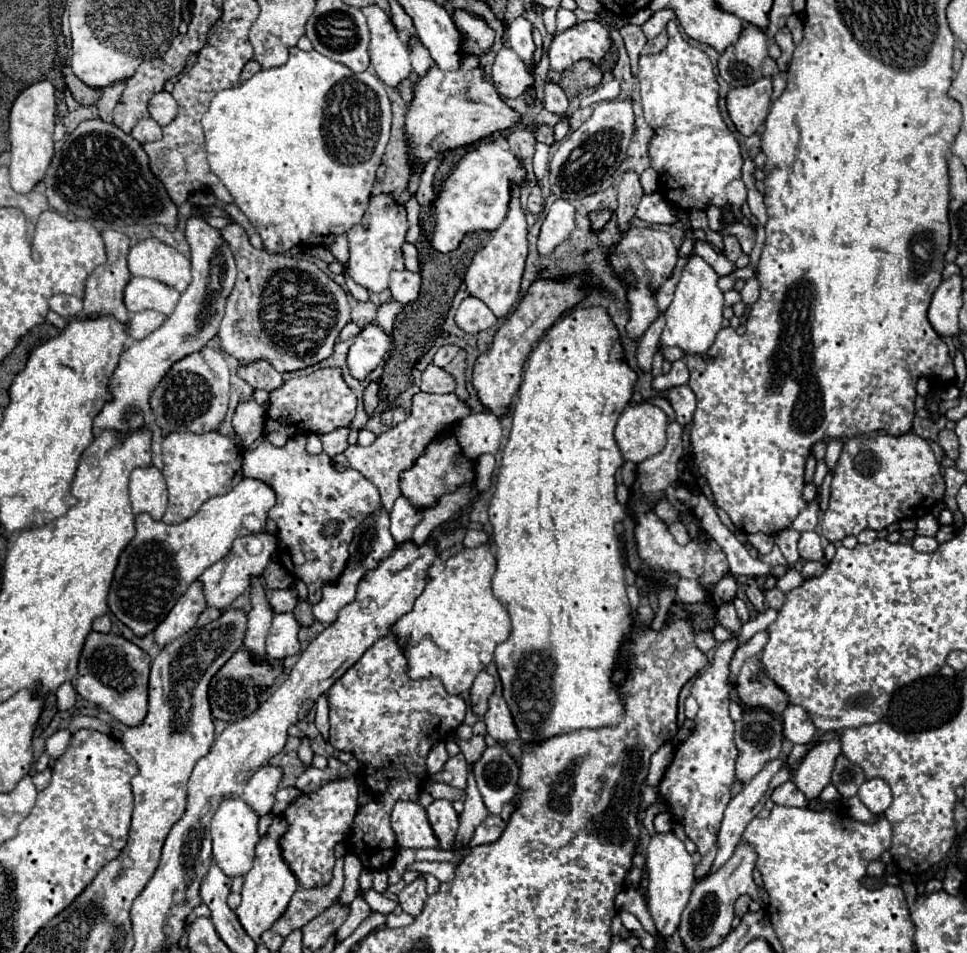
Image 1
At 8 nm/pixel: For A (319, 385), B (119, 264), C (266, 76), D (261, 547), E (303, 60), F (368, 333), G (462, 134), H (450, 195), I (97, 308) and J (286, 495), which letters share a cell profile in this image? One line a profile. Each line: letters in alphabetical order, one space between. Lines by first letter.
A
B I
C E
D
F
G
H
J

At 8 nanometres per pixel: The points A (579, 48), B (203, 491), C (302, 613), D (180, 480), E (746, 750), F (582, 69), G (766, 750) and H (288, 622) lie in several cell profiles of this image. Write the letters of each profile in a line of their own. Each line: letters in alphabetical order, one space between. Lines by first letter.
A
B D
C
E G
F
H

